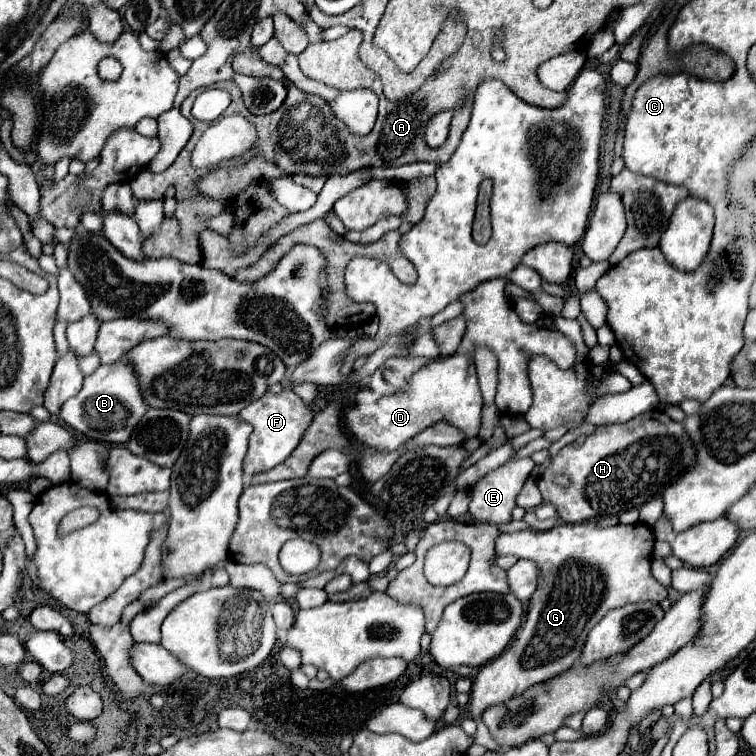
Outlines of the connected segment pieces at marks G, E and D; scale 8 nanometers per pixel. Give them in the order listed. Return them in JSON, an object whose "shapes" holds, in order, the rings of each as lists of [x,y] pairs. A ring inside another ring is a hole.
{"shapes":[[[[588,521],[556,525],[550,531],[524,529],[500,533],[496,539],[498,555],[516,555],[538,563],[538,589],[528,603],[526,621],[518,629],[512,645],[480,669],[470,691],[470,717],[480,721],[486,707],[506,703],[506,699],[520,695],[526,687],[534,687],[534,683],[544,683],[568,671],[578,661],[586,635],[608,611],[638,601],[664,601],[668,595],[666,587],[650,571],[652,549],[654,535],[642,523],[600,527],[596,521]]],[[[512,459],[500,465],[498,469],[484,475],[478,483],[470,487],[470,515],[482,523],[506,523],[510,521],[510,513],[516,507],[516,495],[520,493],[524,481],[528,479],[530,471],[534,467],[532,459]]],[[[474,351],[432,359],[424,367],[416,369],[416,359],[412,361],[406,357],[392,357],[378,367],[368,385],[356,392],[356,405],[351,408],[348,406],[344,411],[343,419],[348,434],[359,444],[386,453],[396,451],[416,433],[438,421],[452,423],[454,427],[462,429],[468,439],[476,437],[480,429],[482,395],[476,379]],[[406,373],[410,373],[408,391]]]]}

